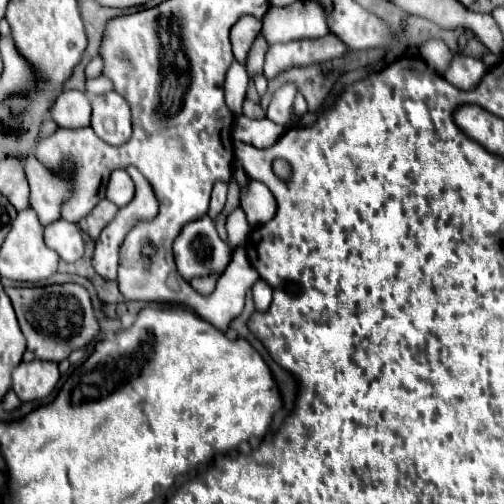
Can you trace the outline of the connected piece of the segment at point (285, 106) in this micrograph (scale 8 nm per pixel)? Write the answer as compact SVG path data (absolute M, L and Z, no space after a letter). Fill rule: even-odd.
M295 85L281 87L281 91L275 93L273 99L271 99L267 117L269 117L273 123L283 125L283 127L293 127L293 125L297 125L297 123L295 123L295 113L293 113L295 95L297 95Z

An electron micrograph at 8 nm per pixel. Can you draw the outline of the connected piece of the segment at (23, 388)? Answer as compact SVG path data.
M33 359L29 363L21 361L13 369L13 391L21 401L45 399L59 381L59 369L55 361Z

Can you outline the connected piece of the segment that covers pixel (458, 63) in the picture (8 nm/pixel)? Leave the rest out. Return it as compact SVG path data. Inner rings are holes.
M455 55L451 67L445 71L443 77L459 89L473 89L481 83L485 73L487 73L487 67L483 61L465 57L465 55Z

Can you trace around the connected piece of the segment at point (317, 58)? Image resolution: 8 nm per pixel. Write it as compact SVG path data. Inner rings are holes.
M325 35L321 39L301 39L295 43L277 43L267 51L263 73L267 81L271 81L273 77L277 77L287 69L323 63L327 59L343 55L345 51L347 47L335 35Z

